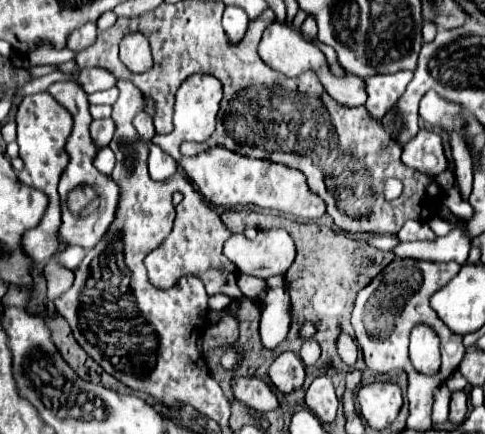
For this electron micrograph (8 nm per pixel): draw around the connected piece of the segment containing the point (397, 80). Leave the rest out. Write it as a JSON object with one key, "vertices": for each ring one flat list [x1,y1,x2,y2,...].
{"vertices":[[399,71,393,75,373,75,367,79,367,111,373,117,381,117,391,109,399,97,405,93,405,87,413,79,413,71]]}

